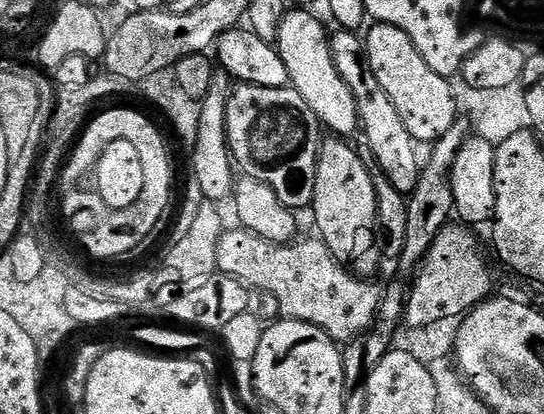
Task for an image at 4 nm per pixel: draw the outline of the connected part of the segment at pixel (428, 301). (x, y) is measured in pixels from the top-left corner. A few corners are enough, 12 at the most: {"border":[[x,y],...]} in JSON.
{"border":[[450,223],[405,302],[412,327],[462,317],[494,296],[472,228]]}

